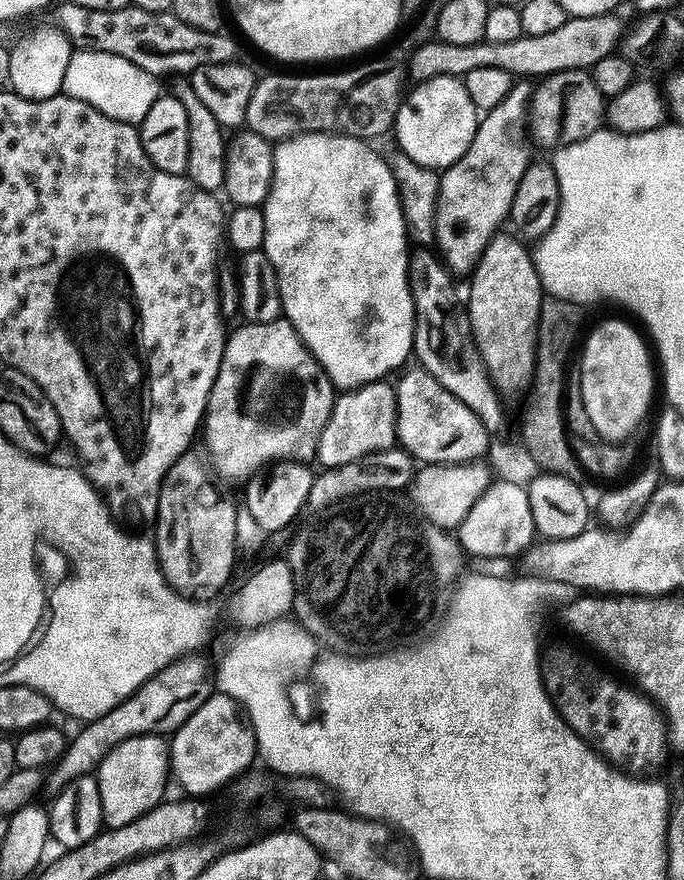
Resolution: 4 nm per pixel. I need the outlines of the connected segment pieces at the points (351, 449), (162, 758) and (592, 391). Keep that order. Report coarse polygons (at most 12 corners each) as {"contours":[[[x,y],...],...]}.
{"contours":[[[388,382],[333,399],[316,441],[324,468],[396,443]],[[163,735],[115,744],[94,773],[103,823],[126,826],[165,799]],[[604,320],[580,356],[597,437],[624,442],[652,404],[645,337]]]}

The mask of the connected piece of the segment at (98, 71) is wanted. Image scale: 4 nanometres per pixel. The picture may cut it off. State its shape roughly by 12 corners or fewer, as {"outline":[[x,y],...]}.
{"outline":[[81,49],[62,90],[137,125],[160,95],[128,59]]}

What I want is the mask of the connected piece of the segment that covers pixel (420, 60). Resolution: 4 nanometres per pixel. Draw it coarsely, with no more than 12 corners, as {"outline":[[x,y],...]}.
{"outline":[[572,18],[553,34],[454,46],[431,40],[409,55],[411,83],[479,66],[514,78],[588,68]]}

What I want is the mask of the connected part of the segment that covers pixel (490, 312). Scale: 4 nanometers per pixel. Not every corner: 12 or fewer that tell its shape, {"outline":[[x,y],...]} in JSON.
{"outline":[[497,234],[466,307],[493,381],[527,381],[542,285],[515,235]]}

